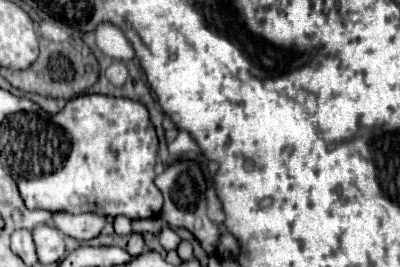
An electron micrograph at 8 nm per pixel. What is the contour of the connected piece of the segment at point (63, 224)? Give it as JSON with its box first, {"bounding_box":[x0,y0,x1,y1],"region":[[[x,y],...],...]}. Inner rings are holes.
{"bounding_box":[53,212,103,240],"region":[[[57,212],[53,214],[53,226],[75,238],[75,240],[91,240],[99,236],[103,228],[103,218],[97,214],[67,214],[67,212]]]}

